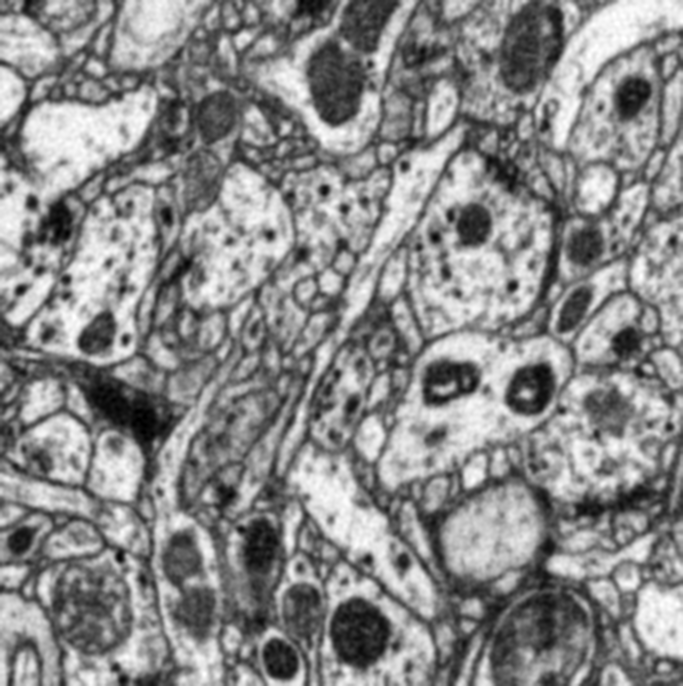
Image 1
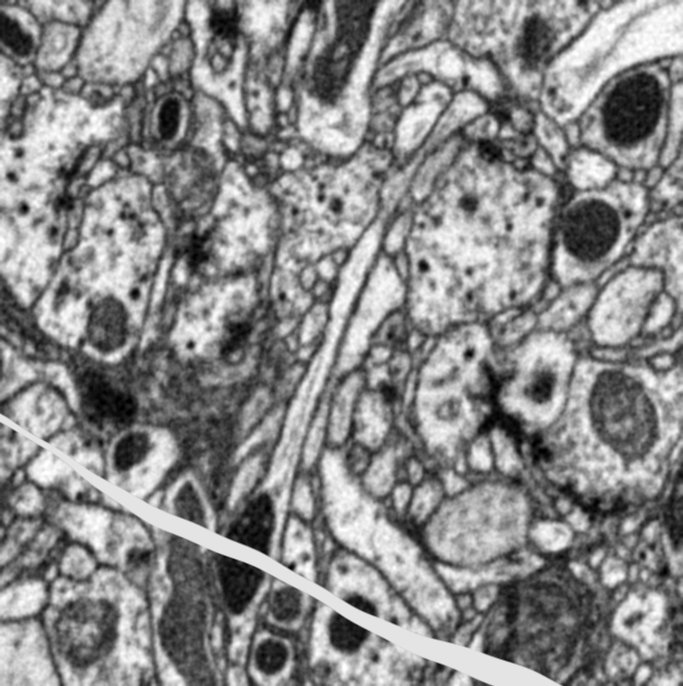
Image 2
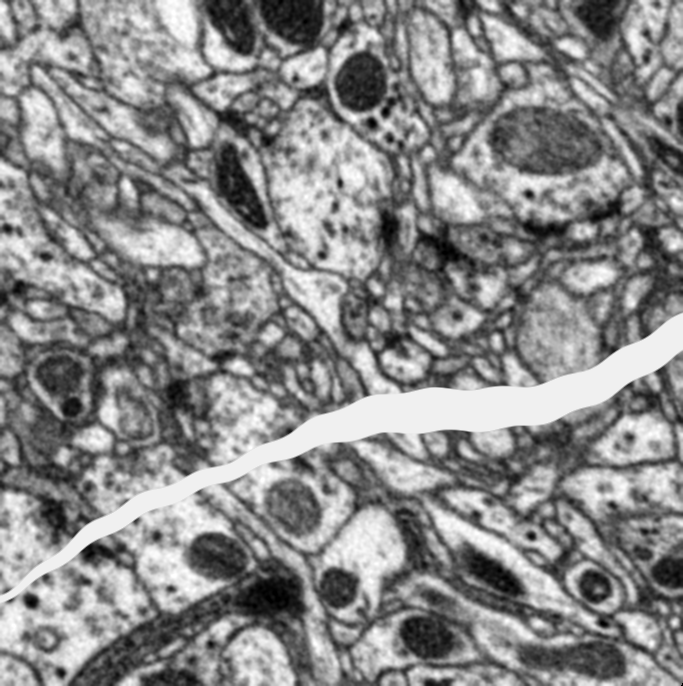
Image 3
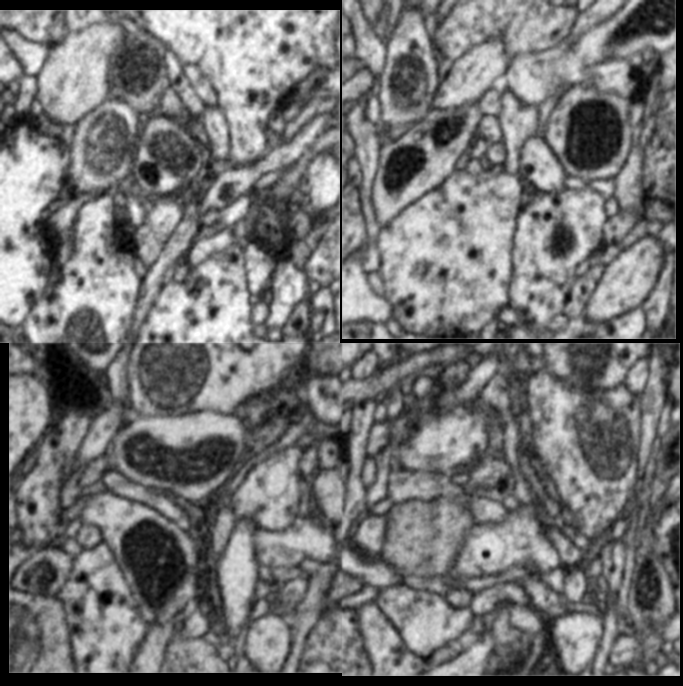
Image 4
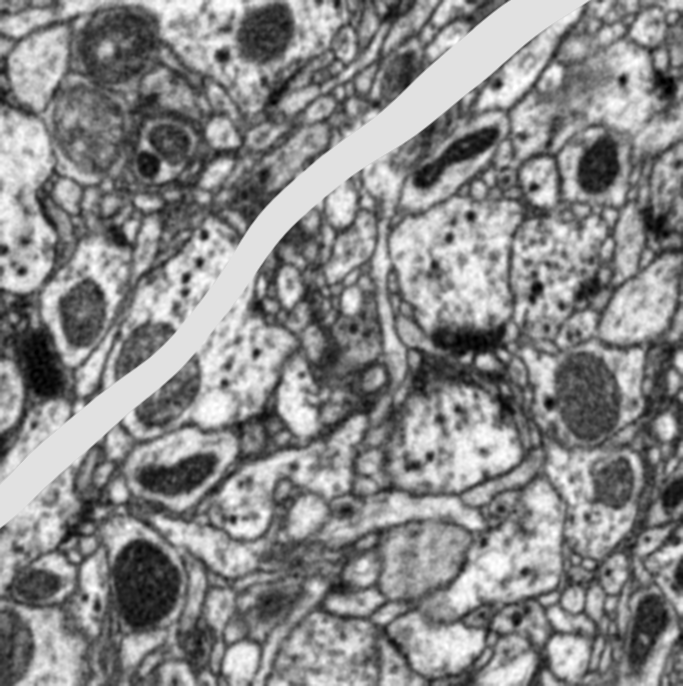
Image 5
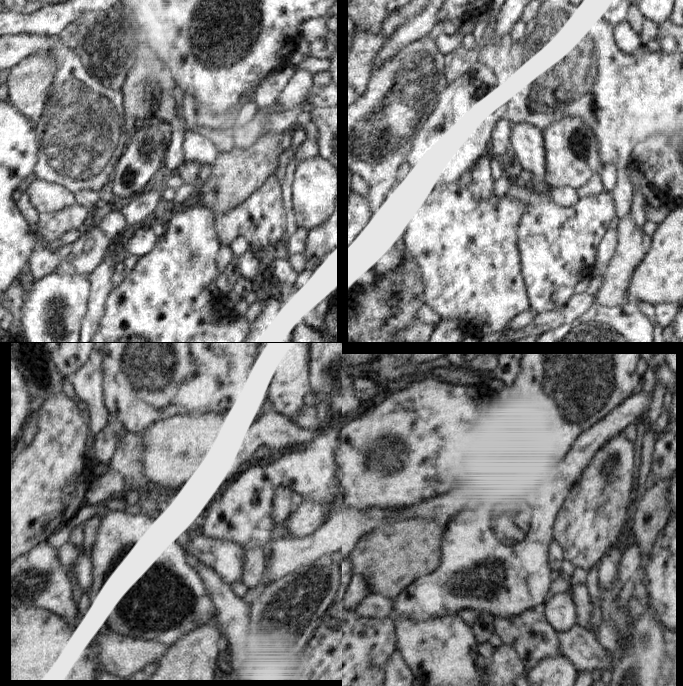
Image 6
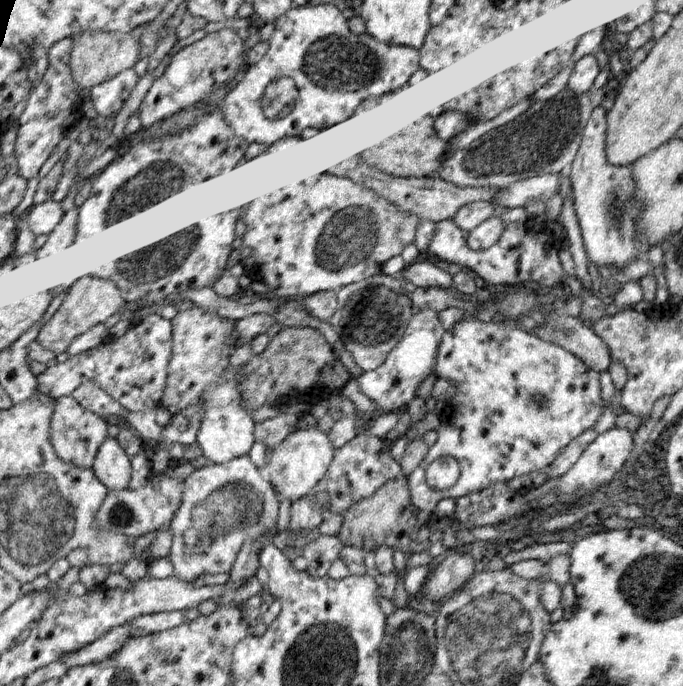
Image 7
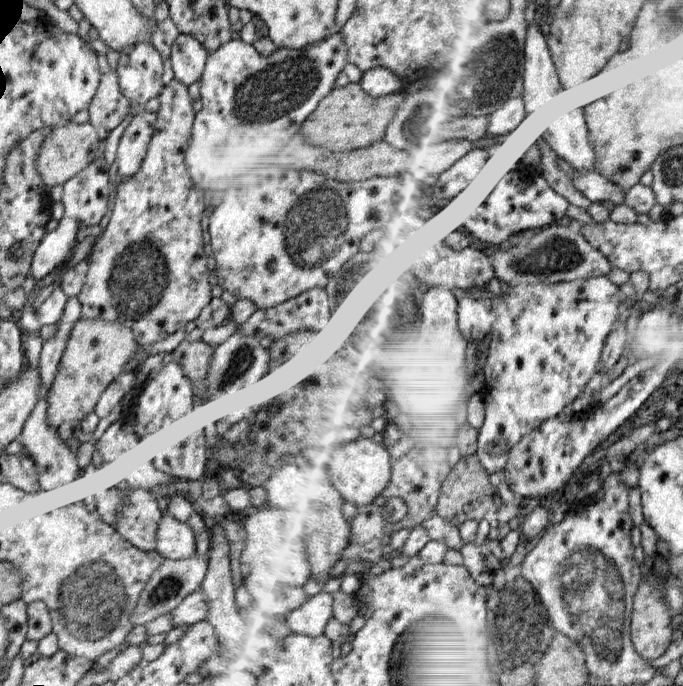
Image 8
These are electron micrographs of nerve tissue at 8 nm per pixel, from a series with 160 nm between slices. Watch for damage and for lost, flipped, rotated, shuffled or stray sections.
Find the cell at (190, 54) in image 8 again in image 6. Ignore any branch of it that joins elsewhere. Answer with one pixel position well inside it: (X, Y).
(561, 612)

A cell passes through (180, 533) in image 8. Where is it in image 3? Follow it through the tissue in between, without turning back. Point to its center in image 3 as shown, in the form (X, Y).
(309, 69)

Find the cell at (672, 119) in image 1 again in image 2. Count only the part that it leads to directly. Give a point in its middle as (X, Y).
(680, 100)

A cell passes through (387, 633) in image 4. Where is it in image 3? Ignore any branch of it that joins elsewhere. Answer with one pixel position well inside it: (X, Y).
(659, 489)

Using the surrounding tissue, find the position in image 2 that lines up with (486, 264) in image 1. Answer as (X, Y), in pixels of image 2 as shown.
(494, 240)

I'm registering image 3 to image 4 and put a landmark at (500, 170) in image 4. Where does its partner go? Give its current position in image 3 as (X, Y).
(281, 119)

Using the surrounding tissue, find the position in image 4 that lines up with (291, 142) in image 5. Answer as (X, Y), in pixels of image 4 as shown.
(285, 163)

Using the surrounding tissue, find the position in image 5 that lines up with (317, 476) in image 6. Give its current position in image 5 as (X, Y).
(305, 479)

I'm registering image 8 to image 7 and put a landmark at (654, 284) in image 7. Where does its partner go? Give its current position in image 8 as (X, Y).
(642, 190)

